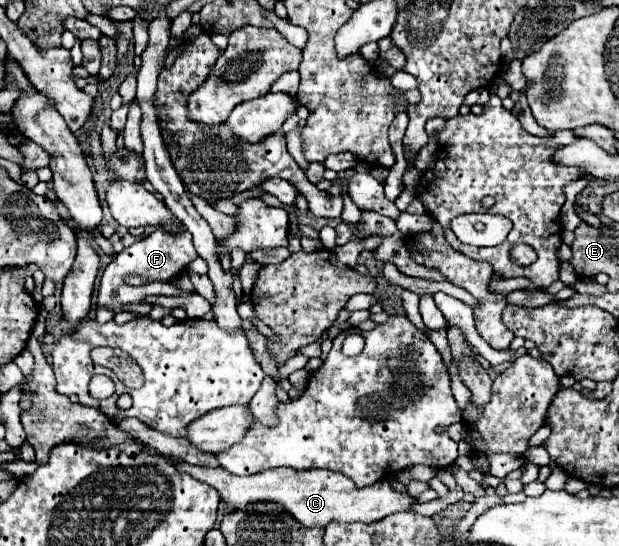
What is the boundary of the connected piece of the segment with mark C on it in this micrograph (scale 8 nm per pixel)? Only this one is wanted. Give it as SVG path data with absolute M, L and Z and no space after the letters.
M173 460L173 462L177 470L187 472L189 476L195 476L197 480L213 486L219 492L221 502L225 502L229 508L243 510L259 502L271 502L271 504L285 508L303 526L325 528L331 522L373 522L389 514L409 510L409 506L415 502L415 498L395 492L387 480L379 480L373 486L357 488L347 476L339 472L331 472L331 470L301 470L299 472L291 468L271 468L271 470L261 470L249 476L235 476L223 466L207 468L207 466L193 466L193 464L179 462L179 460Z

